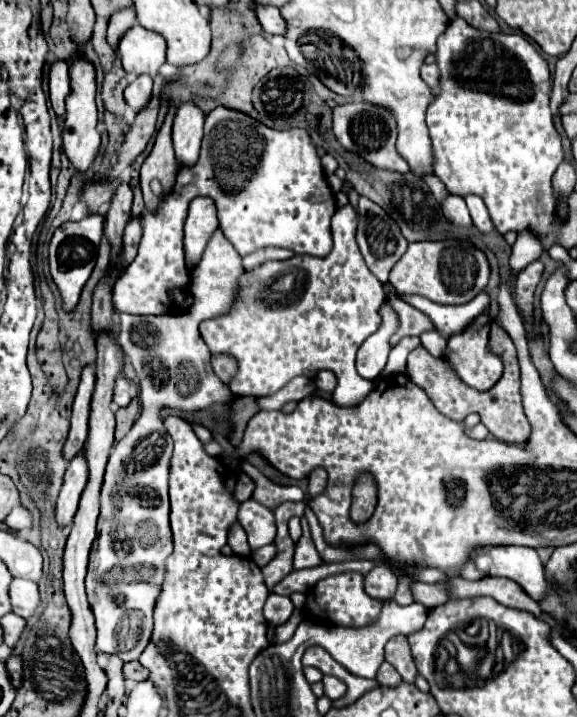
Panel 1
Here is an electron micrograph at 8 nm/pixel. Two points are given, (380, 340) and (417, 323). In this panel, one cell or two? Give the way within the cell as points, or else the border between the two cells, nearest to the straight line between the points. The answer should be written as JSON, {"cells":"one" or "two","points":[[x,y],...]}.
{"cells":"two","points":[[387,301],[388,305],[391,305],[391,308],[394,310],[394,315],[398,318],[398,327],[396,327],[396,332],[390,339],[392,347]]}

